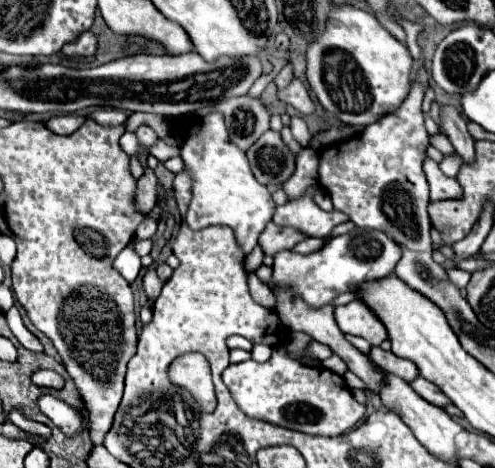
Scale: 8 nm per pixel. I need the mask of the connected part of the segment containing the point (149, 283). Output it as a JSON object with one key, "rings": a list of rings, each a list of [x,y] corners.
{"rings":[[[148,268],[148,272],[142,278],[142,284],[144,284],[144,292],[146,292],[148,300],[156,300],[160,290],[162,290],[162,286],[164,286],[164,282],[158,278],[154,268]]]}

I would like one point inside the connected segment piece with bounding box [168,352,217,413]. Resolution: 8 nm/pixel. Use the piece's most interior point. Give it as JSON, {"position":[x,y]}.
{"position":[190,371]}

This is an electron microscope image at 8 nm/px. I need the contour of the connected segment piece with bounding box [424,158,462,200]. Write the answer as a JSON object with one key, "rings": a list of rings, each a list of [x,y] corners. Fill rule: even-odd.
{"rings":[[[432,158],[424,160],[424,174],[430,184],[430,200],[444,200],[444,198],[462,196],[462,188],[458,188],[456,178],[444,176]]]}

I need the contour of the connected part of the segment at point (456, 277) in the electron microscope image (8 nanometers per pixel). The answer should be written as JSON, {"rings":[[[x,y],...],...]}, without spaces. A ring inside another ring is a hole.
{"rings":[[[452,268],[452,270],[448,272],[448,278],[450,278],[450,282],[452,282],[456,288],[464,290],[464,286],[466,286],[468,280],[470,280],[470,272],[466,272],[466,270],[458,270],[458,268]]]}

